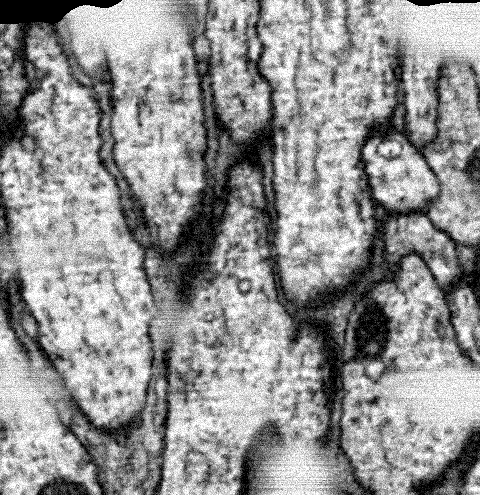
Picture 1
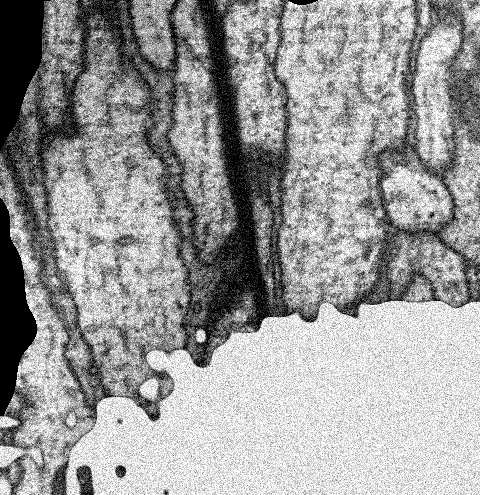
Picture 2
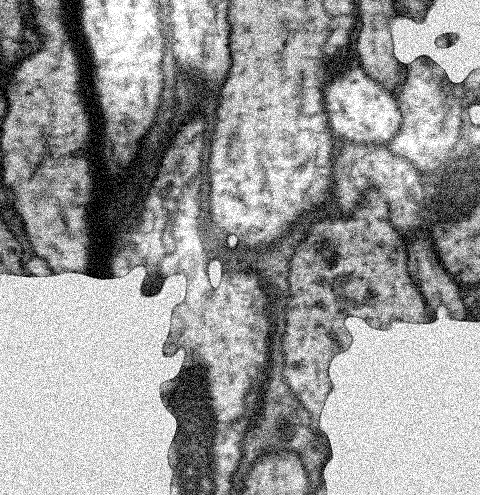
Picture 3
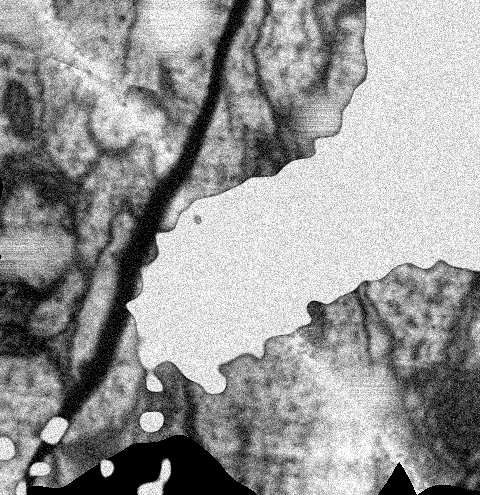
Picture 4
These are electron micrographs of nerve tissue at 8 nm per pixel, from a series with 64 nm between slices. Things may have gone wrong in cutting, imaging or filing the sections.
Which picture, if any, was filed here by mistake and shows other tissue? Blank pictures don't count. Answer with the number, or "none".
none

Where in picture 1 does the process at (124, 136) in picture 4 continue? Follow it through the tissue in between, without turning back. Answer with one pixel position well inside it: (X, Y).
(406, 184)

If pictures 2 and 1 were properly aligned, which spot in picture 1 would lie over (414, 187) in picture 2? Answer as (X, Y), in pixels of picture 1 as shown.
(402, 177)

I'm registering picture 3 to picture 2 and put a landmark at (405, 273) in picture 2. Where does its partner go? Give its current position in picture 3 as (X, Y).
(354, 175)

